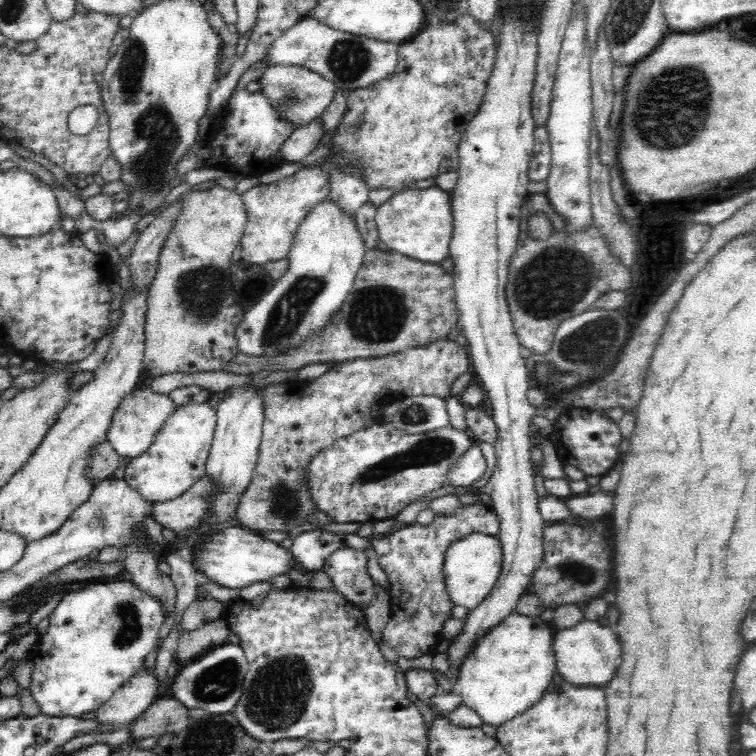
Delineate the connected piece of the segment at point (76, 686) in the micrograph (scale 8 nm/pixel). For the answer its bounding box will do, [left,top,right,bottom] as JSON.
[29,576,167,718]

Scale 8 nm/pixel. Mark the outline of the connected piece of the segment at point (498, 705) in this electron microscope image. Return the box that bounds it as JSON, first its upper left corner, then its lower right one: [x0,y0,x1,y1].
[456,612,555,728]

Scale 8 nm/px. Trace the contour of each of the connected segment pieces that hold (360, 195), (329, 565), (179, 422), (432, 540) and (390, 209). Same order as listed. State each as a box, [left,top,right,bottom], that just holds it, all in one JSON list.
[[327,168,369,219],[323,546,376,612],[124,401,217,503],[368,504,499,659],[375,186,453,264]]

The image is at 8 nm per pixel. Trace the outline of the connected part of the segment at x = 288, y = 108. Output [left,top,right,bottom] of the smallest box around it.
[260,64,338,130]

